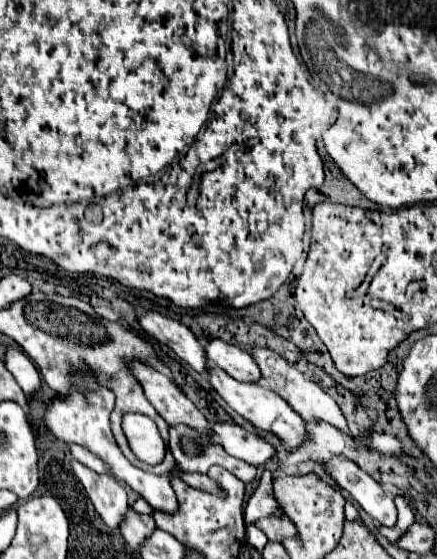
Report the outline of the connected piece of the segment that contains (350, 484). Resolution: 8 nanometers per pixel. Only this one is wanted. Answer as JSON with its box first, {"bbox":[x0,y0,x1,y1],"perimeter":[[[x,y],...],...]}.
{"bbox":[323,458,397,528],"perimeter":[[[333,458],[323,464],[337,480],[339,488],[347,490],[369,516],[373,516],[379,524],[387,528],[395,526],[397,506],[393,502],[393,496],[387,494],[379,482],[375,482],[367,472],[363,472],[357,464],[345,458]]]}

